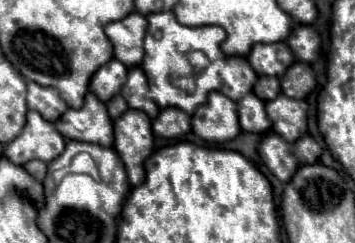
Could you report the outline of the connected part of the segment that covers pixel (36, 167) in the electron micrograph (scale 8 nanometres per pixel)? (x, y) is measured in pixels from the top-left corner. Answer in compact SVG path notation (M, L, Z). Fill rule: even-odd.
M33 160L33 162L27 162L23 166L35 180L43 180L45 178L45 172L47 172L47 164L41 162L41 160Z

